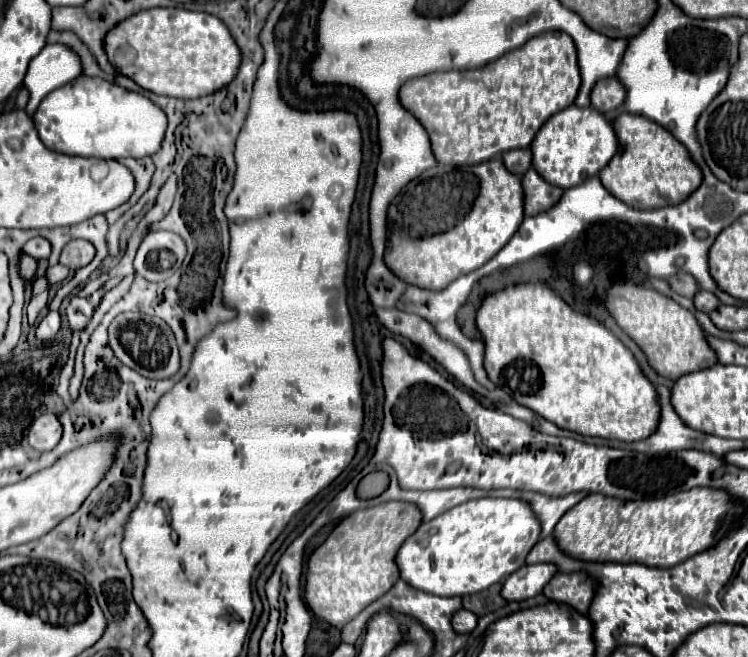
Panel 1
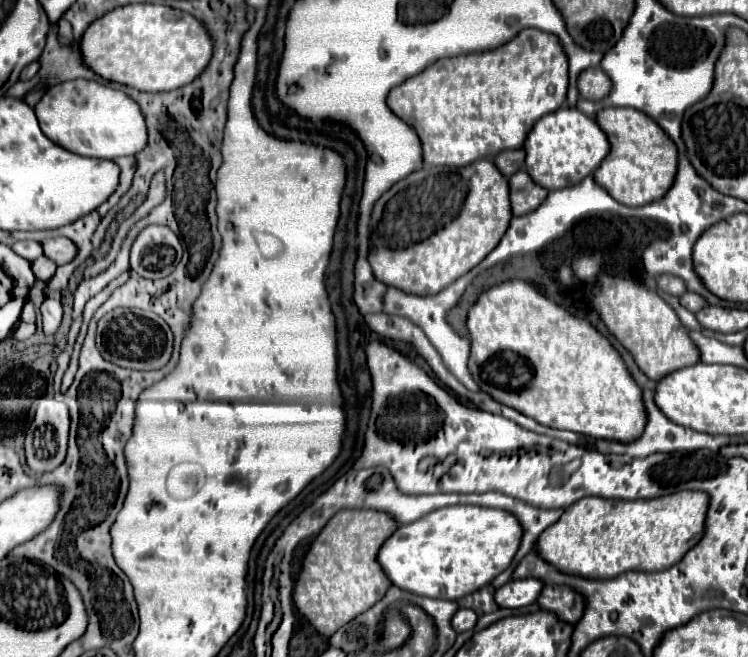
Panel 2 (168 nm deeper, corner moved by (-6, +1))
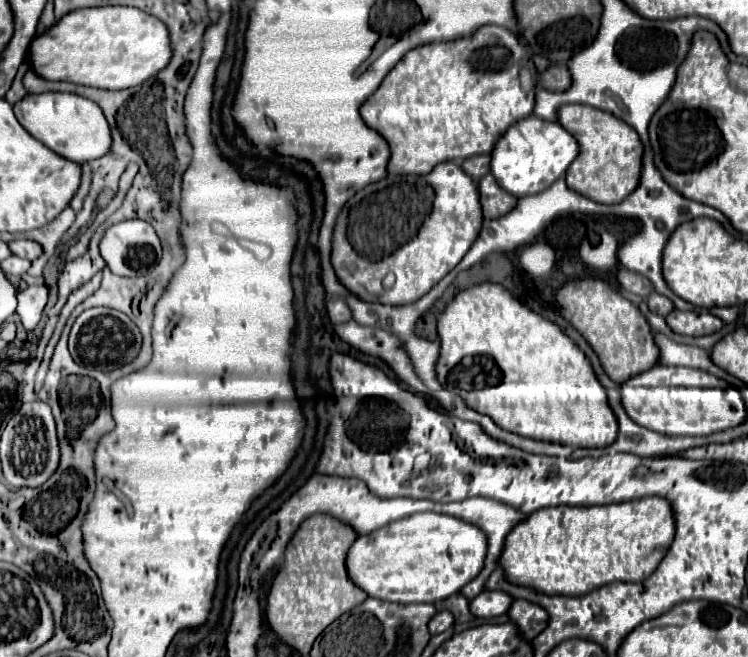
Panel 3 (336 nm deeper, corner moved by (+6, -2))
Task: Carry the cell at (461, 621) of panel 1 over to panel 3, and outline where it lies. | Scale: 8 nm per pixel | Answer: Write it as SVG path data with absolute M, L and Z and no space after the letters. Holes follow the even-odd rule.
M442 610L442 612L438 612L438 614L430 620L428 628L430 628L432 634L442 634L442 632L448 630L452 624L454 624L454 616L452 616L452 612Z

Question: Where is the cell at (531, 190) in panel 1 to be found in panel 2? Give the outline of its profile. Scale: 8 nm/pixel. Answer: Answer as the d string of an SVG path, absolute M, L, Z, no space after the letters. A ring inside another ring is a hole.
M516 171L508 179L510 187L510 203L512 203L512 215L526 215L534 211L548 195L544 187L538 187L528 173Z

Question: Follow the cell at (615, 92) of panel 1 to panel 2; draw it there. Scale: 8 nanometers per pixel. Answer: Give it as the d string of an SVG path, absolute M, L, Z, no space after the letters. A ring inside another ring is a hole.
M590 67L578 79L578 91L580 91L582 99L600 101L610 93L610 89L612 89L612 83L610 83L608 75L600 67Z

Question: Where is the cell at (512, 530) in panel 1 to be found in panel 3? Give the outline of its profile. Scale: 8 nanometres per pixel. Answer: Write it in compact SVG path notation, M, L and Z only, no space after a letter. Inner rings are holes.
M418 512L380 530L362 534L346 558L352 582L368 596L388 602L436 602L460 592L484 568L488 552L486 534L456 516Z

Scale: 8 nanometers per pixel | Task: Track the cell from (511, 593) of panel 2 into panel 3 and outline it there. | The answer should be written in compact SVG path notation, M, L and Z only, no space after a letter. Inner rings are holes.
M484 590L474 600L470 600L470 610L478 618L490 618L508 612L512 602L514 598L510 594L504 594L502 590Z

